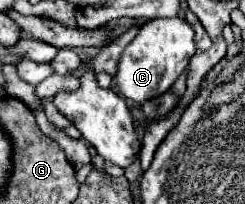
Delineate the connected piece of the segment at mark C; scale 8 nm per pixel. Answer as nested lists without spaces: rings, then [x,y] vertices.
[[[169,17],[169,19],[151,19],[147,21],[137,37],[125,47],[119,69],[115,75],[115,85],[123,97],[129,97],[137,103],[143,103],[147,99],[153,99],[161,93],[165,93],[177,77],[185,71],[189,59],[195,55],[195,41],[193,41],[193,29],[187,25],[181,17]]]

